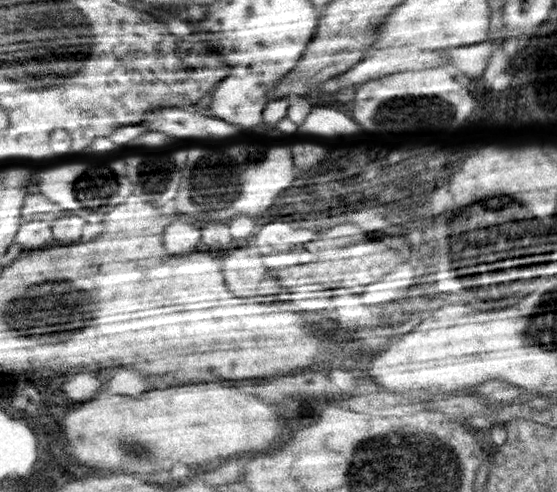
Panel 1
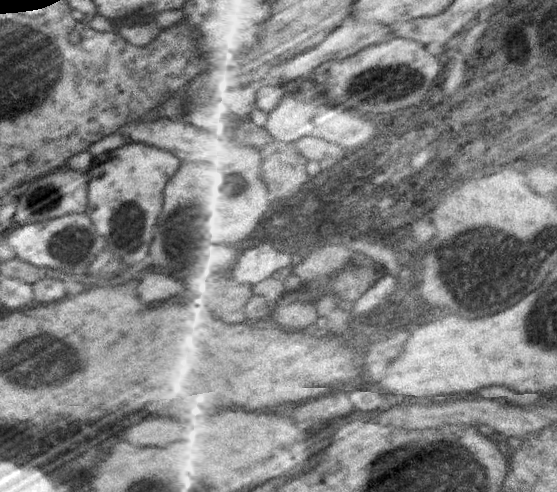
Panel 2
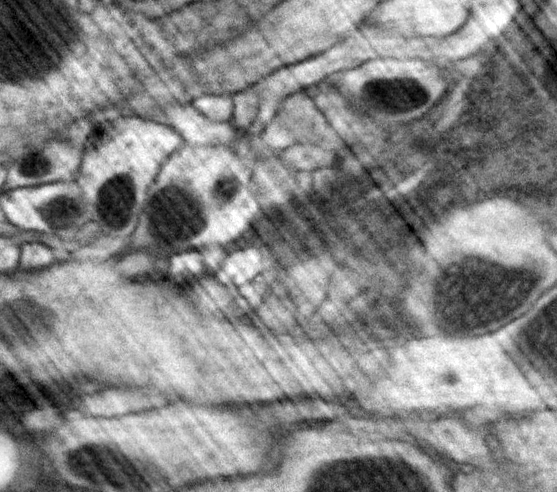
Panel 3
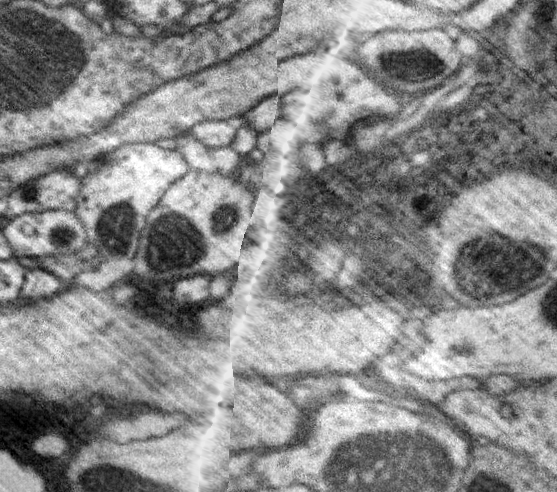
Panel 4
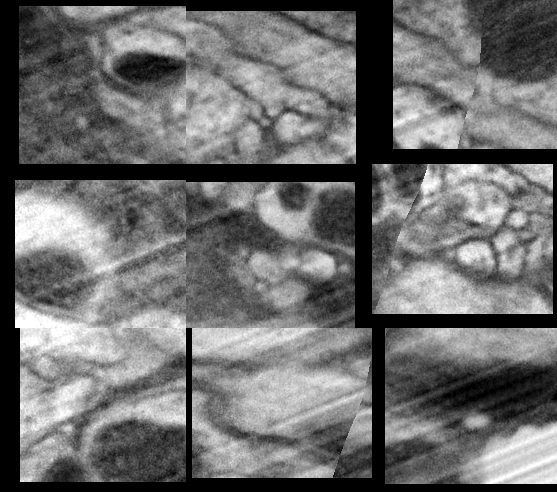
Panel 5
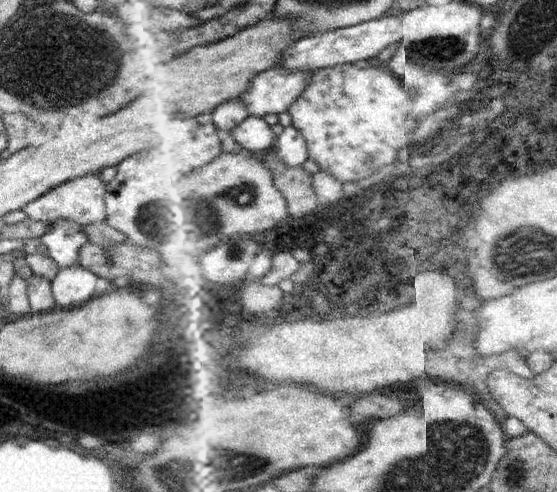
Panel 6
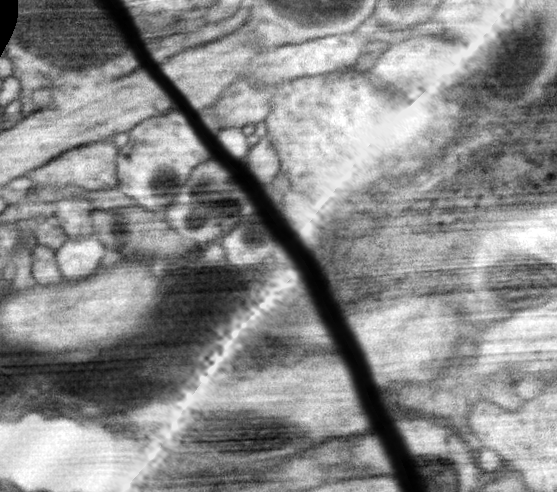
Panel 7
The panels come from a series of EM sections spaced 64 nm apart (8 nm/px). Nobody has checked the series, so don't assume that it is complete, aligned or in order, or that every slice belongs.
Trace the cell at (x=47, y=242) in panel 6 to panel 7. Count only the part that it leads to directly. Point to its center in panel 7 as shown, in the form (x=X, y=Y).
(x=76, y=217)

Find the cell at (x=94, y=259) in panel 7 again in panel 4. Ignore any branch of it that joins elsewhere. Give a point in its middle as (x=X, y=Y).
(x=38, y=284)

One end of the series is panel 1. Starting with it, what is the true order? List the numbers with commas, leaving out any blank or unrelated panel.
1, 2, 3, 4, 5, 6, 7

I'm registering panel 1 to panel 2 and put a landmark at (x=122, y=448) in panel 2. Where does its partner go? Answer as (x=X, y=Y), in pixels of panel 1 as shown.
(x=108, y=397)

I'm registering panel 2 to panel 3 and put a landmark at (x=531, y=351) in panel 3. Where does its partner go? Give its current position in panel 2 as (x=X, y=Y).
(x=555, y=320)

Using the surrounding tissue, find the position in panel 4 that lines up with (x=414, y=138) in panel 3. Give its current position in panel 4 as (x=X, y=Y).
(x=428, y=111)

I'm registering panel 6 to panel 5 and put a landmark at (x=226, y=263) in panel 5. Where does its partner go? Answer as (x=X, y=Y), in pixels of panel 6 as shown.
(x=315, y=262)

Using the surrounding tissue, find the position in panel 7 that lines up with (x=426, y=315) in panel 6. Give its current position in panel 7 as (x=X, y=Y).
(x=406, y=345)

